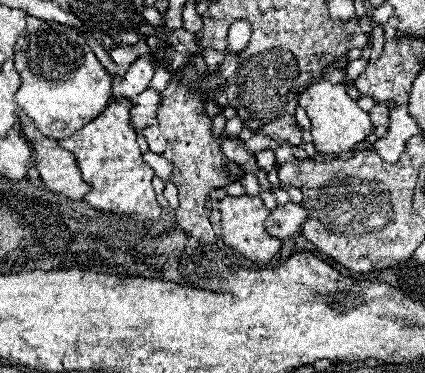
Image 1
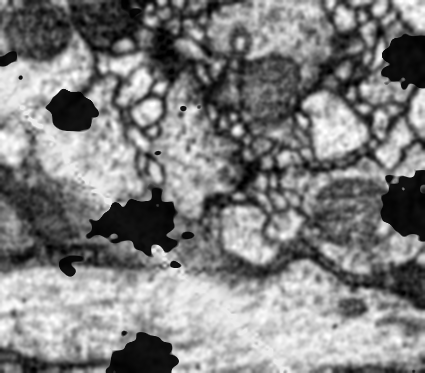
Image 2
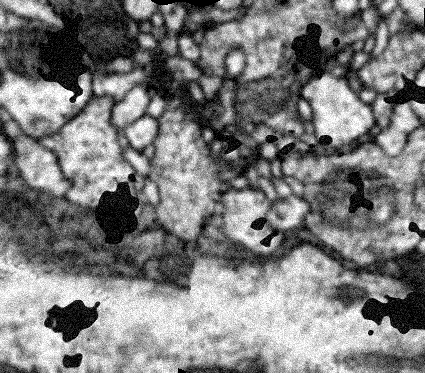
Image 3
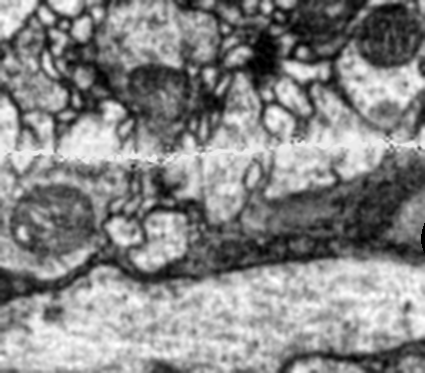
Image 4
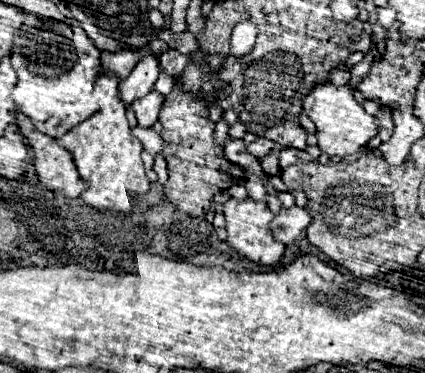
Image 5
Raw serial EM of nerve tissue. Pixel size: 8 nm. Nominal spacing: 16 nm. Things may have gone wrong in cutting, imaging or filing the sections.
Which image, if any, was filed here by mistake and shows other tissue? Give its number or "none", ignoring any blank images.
none

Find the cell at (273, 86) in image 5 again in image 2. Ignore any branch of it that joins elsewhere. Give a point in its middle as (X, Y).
(291, 41)

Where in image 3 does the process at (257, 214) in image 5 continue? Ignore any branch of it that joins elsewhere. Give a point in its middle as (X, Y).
(245, 222)

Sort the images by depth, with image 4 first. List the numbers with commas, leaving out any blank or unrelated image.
4, 2, 3, 1, 5

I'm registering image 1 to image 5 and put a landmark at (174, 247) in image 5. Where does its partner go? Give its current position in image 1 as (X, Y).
(186, 274)

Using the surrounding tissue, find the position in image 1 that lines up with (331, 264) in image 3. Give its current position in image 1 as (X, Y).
(328, 270)

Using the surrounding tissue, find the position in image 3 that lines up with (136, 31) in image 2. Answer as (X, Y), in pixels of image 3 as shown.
(132, 51)

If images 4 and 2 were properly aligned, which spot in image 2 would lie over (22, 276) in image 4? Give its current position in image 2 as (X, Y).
(385, 269)

